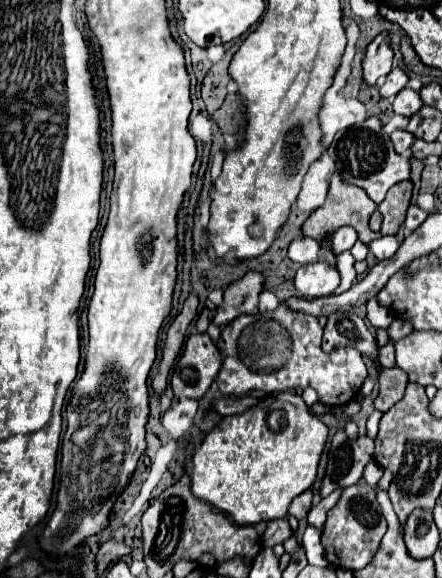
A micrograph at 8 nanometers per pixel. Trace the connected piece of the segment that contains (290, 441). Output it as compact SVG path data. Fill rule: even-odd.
M281 392L277 396L269 396L259 402L255 408L225 416L219 426L215 426L199 446L193 456L193 472L191 472L191 492L217 506L221 512L233 518L233 522L241 526L257 524L257 522L271 522L271 520L285 520L289 504L295 496L305 492L317 478L319 458L327 444L329 428L309 412L307 404L301 396L291 392Z

